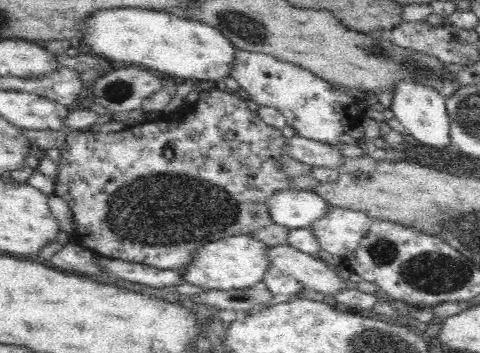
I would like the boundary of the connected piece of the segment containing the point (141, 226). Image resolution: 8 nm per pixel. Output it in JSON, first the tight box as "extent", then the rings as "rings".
{"extent":[54,89,292,269],"rings":[[[210,89],[193,96],[193,104],[187,108],[167,113],[153,121],[127,126],[119,132],[96,133],[88,130],[74,130],[67,134],[61,150],[61,164],[58,166],[58,179],[54,181],[56,195],[69,203],[76,219],[74,238],[77,243],[93,250],[97,255],[116,258],[122,261],[151,265],[160,269],[186,269],[193,264],[197,251],[207,243],[237,235],[254,235],[256,231],[275,223],[270,211],[270,200],[282,190],[292,190],[292,179],[284,172],[280,159],[286,159],[288,137],[282,130],[267,125],[256,112],[252,112],[245,95],[230,95],[223,90]]]}

